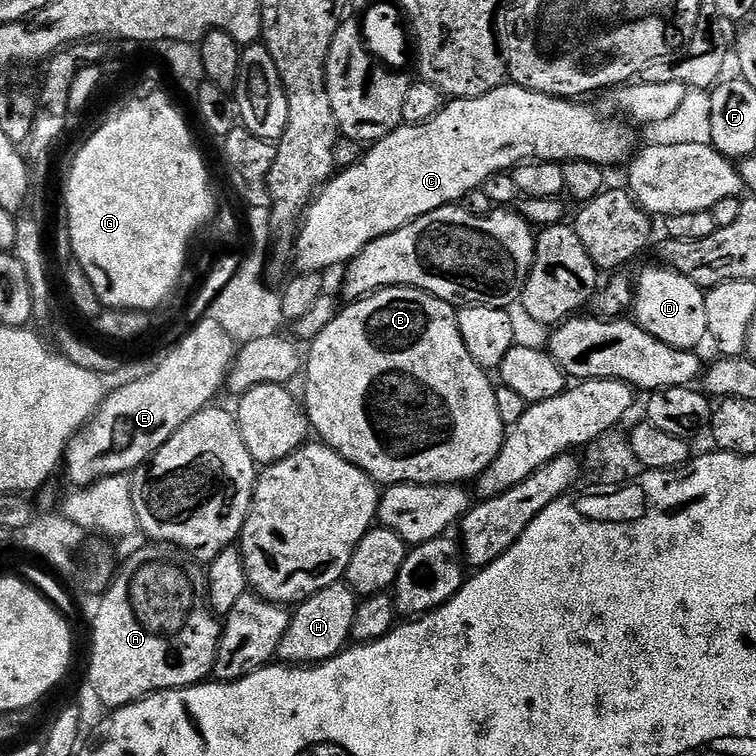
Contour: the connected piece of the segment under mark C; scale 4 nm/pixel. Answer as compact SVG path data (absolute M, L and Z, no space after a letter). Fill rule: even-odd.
M505 82L486 94L475 96L473 100L449 99L438 115L424 124L401 123L389 136L375 141L357 164L337 171L316 193L299 225L300 237L296 240L299 271L304 274L324 274L327 268L339 269L366 246L370 246L374 238L382 238L406 226L409 220L417 220L439 208L455 205L474 189L483 188L486 178L522 164L541 160L581 160L601 166L623 165L638 148L636 136L631 132L633 129L623 119L607 120L594 109L580 103L584 102L547 96L545 92L535 92L518 83Z

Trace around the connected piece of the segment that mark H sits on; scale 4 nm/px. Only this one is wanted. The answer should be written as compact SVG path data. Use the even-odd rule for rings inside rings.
M344 582L326 586L326 590L303 601L292 612L290 626L276 651L277 657L288 666L311 666L337 656L349 643L357 603L356 593Z

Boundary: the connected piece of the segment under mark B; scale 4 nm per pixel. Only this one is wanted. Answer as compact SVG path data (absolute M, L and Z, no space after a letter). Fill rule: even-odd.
M384 288L380 292L375 292L372 296L368 296L365 300L358 300L349 303L347 306L341 307L336 313L334 322L330 322L330 326L326 326L326 330L322 330L322 334L318 334L318 338L311 341L309 352L306 352L306 371L304 377L304 399L302 407L308 417L308 423L311 431L316 432L321 441L327 444L329 448L340 452L342 458L346 458L354 466L358 466L371 480L376 481L380 486L391 486L394 484L458 484L467 485L469 482L475 481L494 462L494 458L498 458L498 454L504 445L504 437L506 435L506 427L502 422L502 417L498 412L498 398L496 397L497 385L488 381L489 373L481 368L479 364L474 362L474 358L470 354L470 350L466 350L466 342L462 342L462 334L458 330L458 322L456 321L457 309L453 305L447 304L445 300L440 300L436 296L431 296L429 292L424 292L420 288Z

